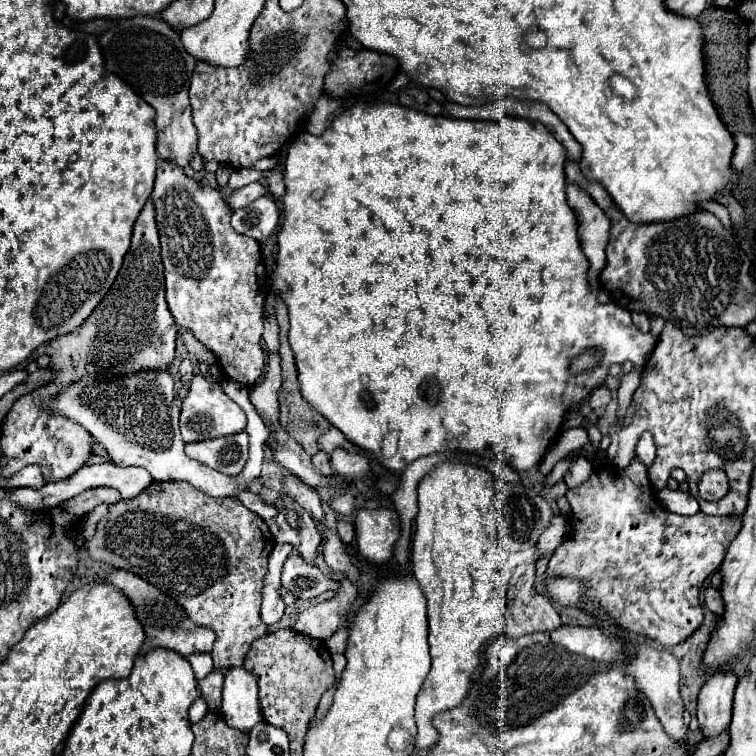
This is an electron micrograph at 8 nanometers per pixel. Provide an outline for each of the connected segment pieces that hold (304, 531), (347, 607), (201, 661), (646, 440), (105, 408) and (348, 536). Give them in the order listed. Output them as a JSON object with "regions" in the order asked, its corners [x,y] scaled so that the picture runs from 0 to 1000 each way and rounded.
{"regions":[[[[370,653],[362,669],[368,675],[368,683],[352,690],[362,714],[389,720],[410,746],[423,743],[418,733],[426,722],[426,712],[413,683],[386,656],[378,653]]],[[[450,765],[450,778],[444,788],[439,794],[402,807],[394,815],[389,833],[421,847],[434,847],[444,831],[455,831],[460,825],[460,817],[468,810],[468,804],[471,775],[460,765]]],[[[251,865],[251,868],[246,868],[246,873],[251,876],[251,881],[254,881],[254,886],[257,886],[257,894],[265,899],[265,897],[270,897],[270,894],[275,894],[280,886],[283,886],[283,881],[280,881],[280,868],[278,865]]],[[[852,571],[849,582],[844,585],[841,601],[844,601],[847,611],[849,611],[849,614],[854,614],[854,619],[860,619],[860,616],[862,616],[862,611],[865,611],[865,603],[868,603],[868,598],[865,598],[865,585],[860,582],[857,571]]],[[[222,489],[214,492],[185,492],[169,500],[140,503],[135,497],[114,497],[106,505],[98,505],[90,516],[82,516],[77,526],[66,534],[69,545],[77,545],[103,561],[108,561],[130,587],[135,587],[146,608],[156,616],[185,616],[193,619],[204,635],[243,635],[265,646],[278,656],[310,656],[315,648],[325,648],[328,638],[344,627],[349,608],[349,585],[352,563],[329,529],[329,515],[306,501],[294,504],[299,522],[312,532],[328,550],[325,571],[331,577],[331,603],[315,630],[296,630],[283,624],[254,606],[246,603],[241,590],[241,577],[235,566],[235,537],[230,534],[230,503]]],[[[447,688],[447,706],[450,706],[455,720],[463,720],[466,712],[468,712],[468,696],[458,688]]]]}

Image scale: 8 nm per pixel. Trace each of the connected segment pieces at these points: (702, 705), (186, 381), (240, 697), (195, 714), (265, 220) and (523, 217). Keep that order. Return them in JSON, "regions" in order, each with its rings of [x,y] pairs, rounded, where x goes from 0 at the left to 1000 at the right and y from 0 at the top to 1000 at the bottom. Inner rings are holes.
{"regions":[[[[950,886],[934,899],[923,918],[923,955],[931,974],[955,968],[968,952],[968,923],[976,894],[968,886]]],[[[241,476],[238,479],[238,500],[241,500],[241,511],[251,511],[251,505],[254,505],[254,500],[257,500],[257,484],[254,484],[254,479],[251,476]]],[[[304,884],[294,905],[294,944],[299,958],[331,968],[347,952],[341,931],[341,899],[323,884]]],[[[259,923],[257,929],[254,929],[254,934],[251,934],[251,939],[249,939],[249,944],[251,944],[251,955],[262,955],[270,944],[275,942],[275,934],[272,934],[272,929],[267,926],[267,923]]],[[[347,259],[328,270],[325,275],[307,283],[307,302],[315,310],[331,312],[331,315],[352,315],[362,312],[368,304],[368,272],[360,259]]],[[[519,135],[468,138],[444,153],[423,183],[392,183],[392,188],[386,188],[376,214],[376,294],[368,307],[368,341],[365,360],[360,362],[360,384],[381,405],[381,450],[394,487],[397,519],[413,540],[418,540],[463,585],[495,601],[508,619],[529,627],[556,603],[608,595],[632,601],[635,606],[659,606],[680,622],[701,622],[735,585],[754,532],[772,529],[780,516],[794,511],[802,503],[807,481],[833,476],[839,484],[849,487],[857,468],[865,463],[865,444],[860,439],[847,439],[831,410],[812,399],[791,402],[791,384],[775,370],[778,344],[767,331],[762,286],[749,267],[746,214],[749,198],[712,159],[608,159],[587,151],[571,153],[550,148]],[[780,458],[794,458],[799,463],[796,481],[772,497],[754,500],[754,476]],[[519,569],[529,569],[529,587],[526,598],[511,608],[503,603],[503,590],[505,577]]]]}

